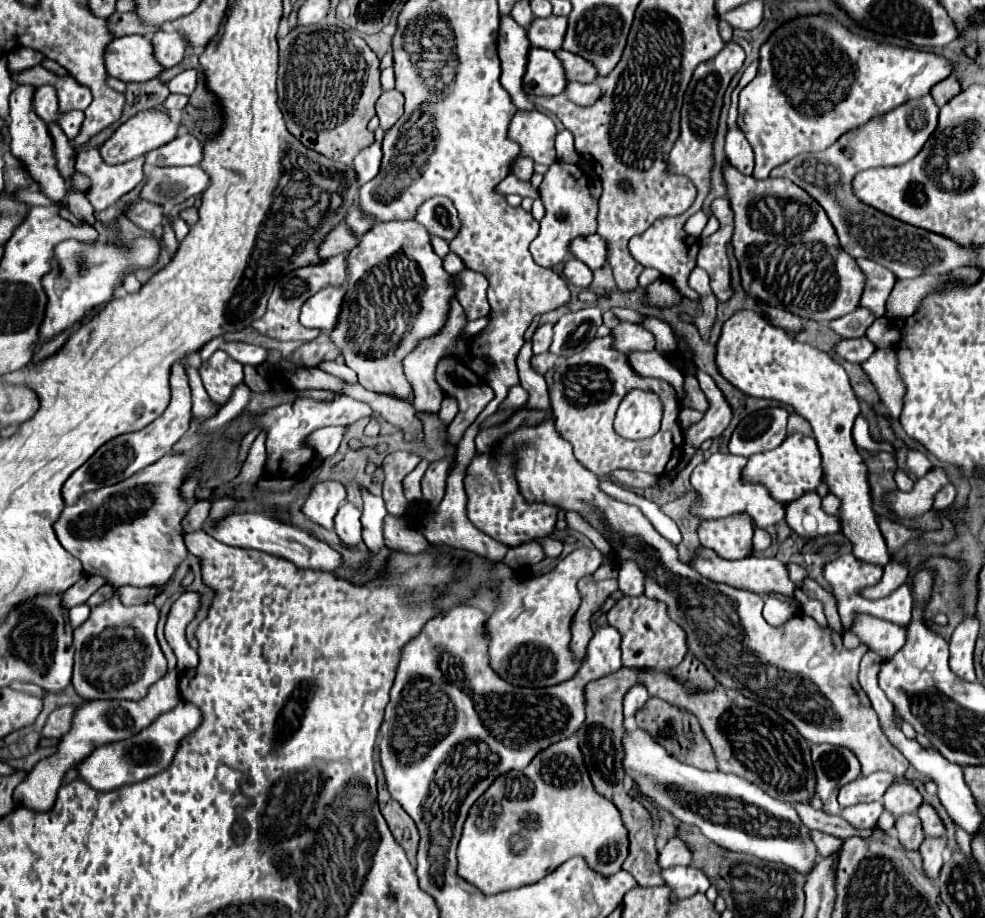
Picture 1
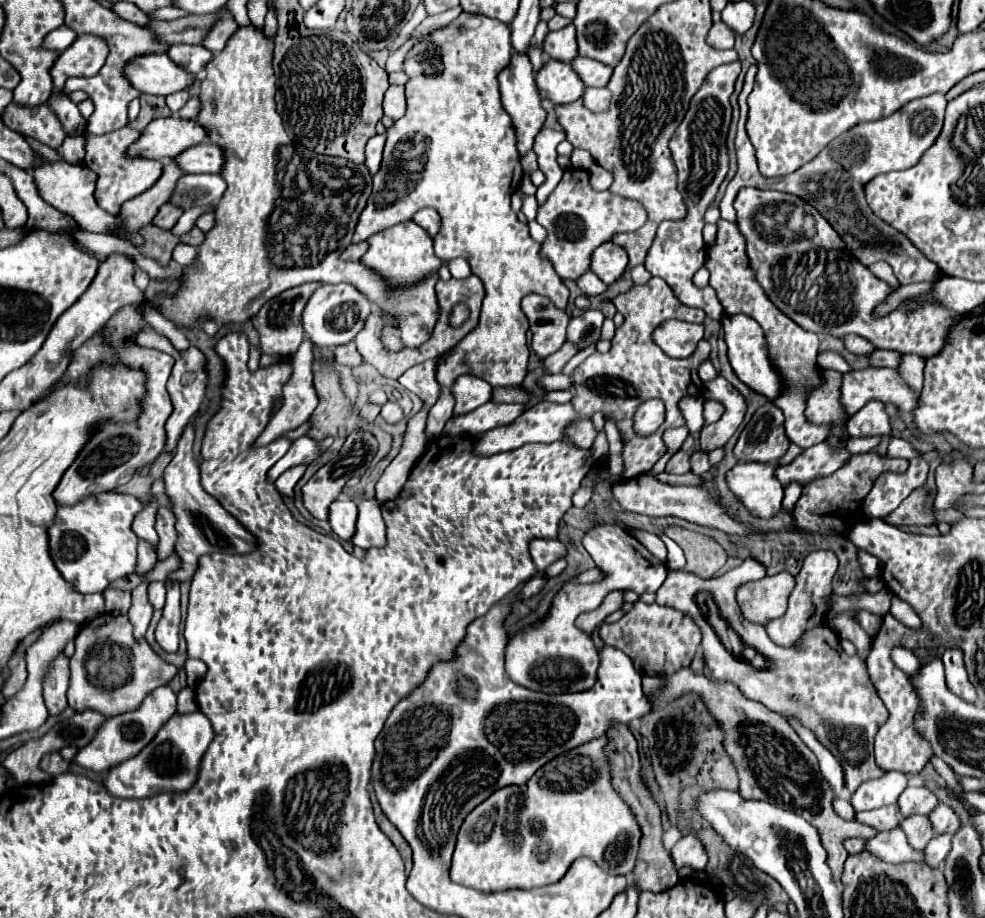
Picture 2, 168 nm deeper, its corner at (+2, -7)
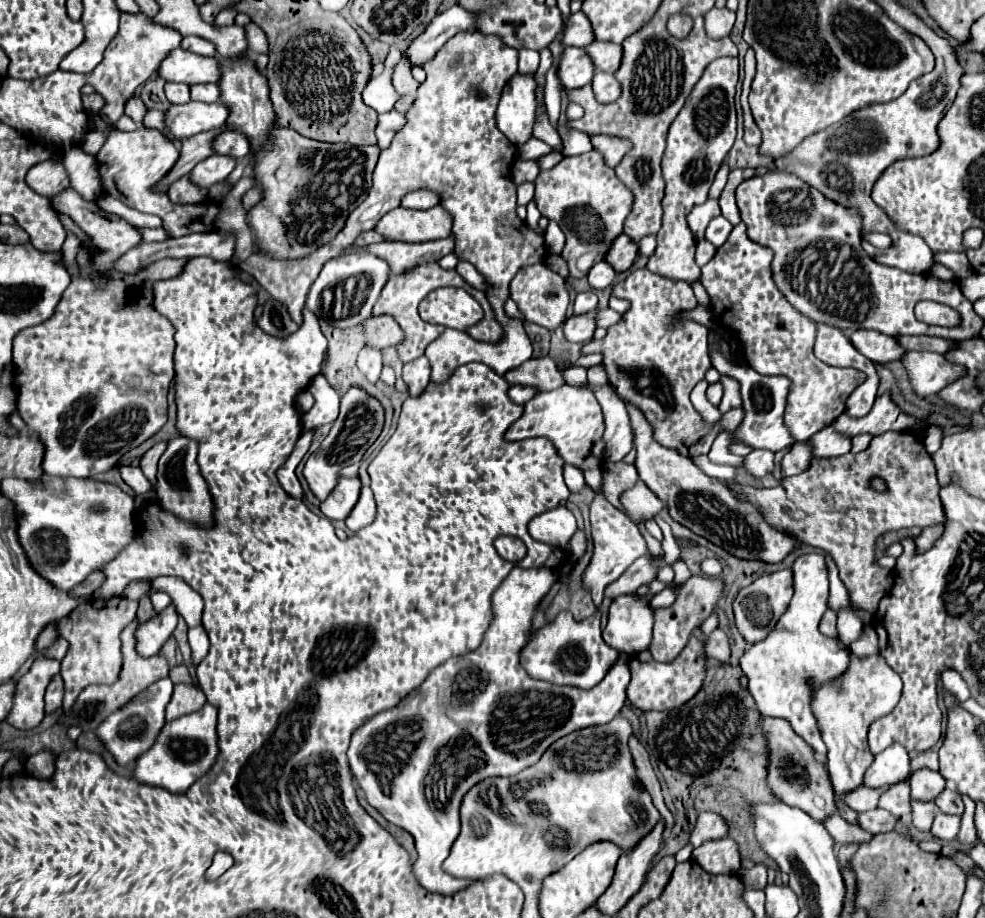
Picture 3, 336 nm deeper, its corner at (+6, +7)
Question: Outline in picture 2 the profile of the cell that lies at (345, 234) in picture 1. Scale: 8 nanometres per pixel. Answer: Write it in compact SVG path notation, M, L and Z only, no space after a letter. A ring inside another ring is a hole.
M358 242L358 244L350 244L344 252L342 252L342 260L350 262L350 260L360 260L362 254L368 250L368 242Z

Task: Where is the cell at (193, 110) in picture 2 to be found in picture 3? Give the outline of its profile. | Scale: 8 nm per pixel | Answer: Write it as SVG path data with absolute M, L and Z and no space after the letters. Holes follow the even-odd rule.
M194 84L190 86L192 100L200 102L218 102L220 100L220 88L218 84Z

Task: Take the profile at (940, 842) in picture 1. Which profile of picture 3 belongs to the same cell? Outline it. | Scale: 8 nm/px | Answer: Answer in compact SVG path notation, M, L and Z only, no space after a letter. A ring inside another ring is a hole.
M938 814L930 832L932 832L932 836L936 836L944 842L954 842L958 836L958 828L960 828L960 816Z

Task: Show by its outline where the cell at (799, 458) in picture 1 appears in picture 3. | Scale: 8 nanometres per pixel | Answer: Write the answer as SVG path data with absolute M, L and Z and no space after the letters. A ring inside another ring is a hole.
M832 426L820 430L810 440L814 444L814 456L842 456L850 452L850 438L834 432Z

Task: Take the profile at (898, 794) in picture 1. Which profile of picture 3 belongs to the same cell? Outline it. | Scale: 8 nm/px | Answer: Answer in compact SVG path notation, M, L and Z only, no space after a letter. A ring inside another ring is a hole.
M920 768L910 776L910 788L914 800L934 800L946 788L946 784L940 772Z

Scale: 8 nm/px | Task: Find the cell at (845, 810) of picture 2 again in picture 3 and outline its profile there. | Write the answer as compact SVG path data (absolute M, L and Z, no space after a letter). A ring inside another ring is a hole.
M860 786L858 790L854 790L852 794L848 794L844 800L858 812L868 812L874 810L878 806L878 798L882 796L882 792L886 792L886 788L864 788Z

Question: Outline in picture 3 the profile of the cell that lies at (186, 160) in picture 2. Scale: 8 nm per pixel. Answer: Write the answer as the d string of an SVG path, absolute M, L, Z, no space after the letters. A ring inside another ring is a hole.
M224 132L218 136L218 140L214 140L214 150L216 154L226 154L232 156L236 160L244 158L250 154L250 140L246 140L246 136L242 136L242 132Z

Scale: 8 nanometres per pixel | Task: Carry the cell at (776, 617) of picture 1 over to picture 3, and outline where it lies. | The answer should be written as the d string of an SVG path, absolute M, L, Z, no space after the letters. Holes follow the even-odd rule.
M804 554L796 558L792 566L794 598L790 608L784 612L772 634L764 642L752 646L742 656L740 664L748 678L748 690L756 698L760 712L764 716L788 720L790 726L794 726L794 732L798 732L798 736L802 736L814 748L816 756L824 758L826 744L822 742L816 716L810 708L810 698L814 688L820 688L822 684L828 684L846 672L850 664L850 652L840 640L818 632L818 622L828 610L828 570L820 560L824 560L822 554Z

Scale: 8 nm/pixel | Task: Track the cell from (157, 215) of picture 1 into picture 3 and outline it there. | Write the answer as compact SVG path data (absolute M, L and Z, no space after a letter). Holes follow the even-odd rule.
M190 176L178 178L174 184L168 188L168 196L174 204L194 204L194 202L204 202L206 200L206 188L198 188L192 184Z

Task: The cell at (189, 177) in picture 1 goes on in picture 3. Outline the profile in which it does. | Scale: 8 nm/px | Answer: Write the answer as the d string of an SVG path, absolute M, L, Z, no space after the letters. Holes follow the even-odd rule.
M214 154L210 158L206 158L204 162L200 162L194 170L192 170L192 180L194 184L202 186L202 188L210 188L212 184L216 182L222 182L230 176L230 172L234 170L236 166L236 160L234 158L228 158L228 156L220 156L220 154Z

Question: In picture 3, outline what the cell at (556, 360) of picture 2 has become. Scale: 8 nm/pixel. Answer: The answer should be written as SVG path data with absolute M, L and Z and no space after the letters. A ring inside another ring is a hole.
M596 308L594 312L586 312L586 314L582 314L582 316L570 316L570 318L566 320L566 324L564 324L566 340L570 340L570 342L580 342L580 344L590 342L592 336L594 336L594 330L596 330L596 312L598 312L598 308Z

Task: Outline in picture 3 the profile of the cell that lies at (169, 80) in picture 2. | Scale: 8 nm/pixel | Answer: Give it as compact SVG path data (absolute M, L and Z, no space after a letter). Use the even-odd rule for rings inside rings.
M178 48L170 52L170 56L162 62L160 76L166 82L184 82L188 86L206 84L206 82L216 84L222 76L222 70L218 56L206 58Z

